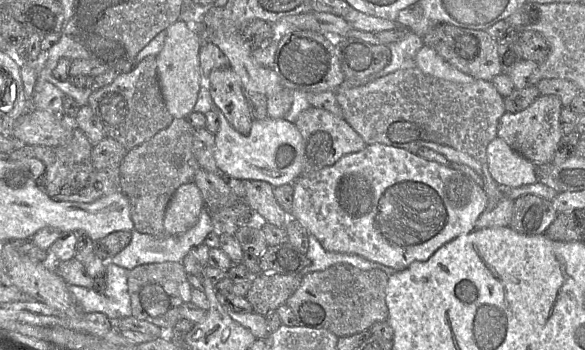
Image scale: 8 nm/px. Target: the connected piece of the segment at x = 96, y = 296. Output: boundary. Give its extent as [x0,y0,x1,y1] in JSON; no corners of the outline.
[69,261,132,320]

